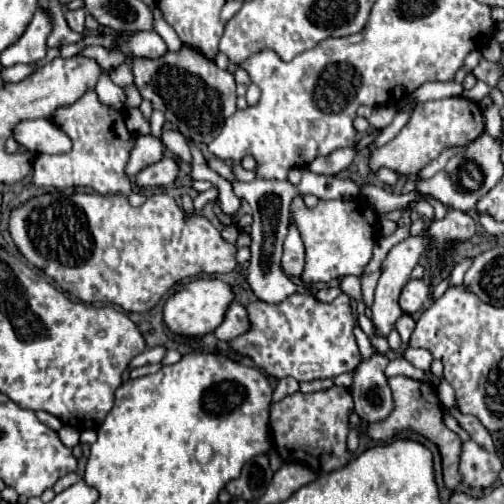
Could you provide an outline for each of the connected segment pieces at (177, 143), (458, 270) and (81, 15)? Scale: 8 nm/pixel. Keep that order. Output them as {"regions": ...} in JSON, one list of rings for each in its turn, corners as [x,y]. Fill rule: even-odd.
{"regions":[[[[167,131],[167,133],[163,133],[161,139],[163,139],[165,147],[167,147],[179,161],[187,161],[187,163],[189,163],[191,153],[189,153],[187,141],[185,141],[185,137],[183,137],[181,133],[177,133],[177,131]]],[[[463,259],[461,263],[457,263],[457,267],[451,271],[451,277],[449,277],[449,287],[459,287],[463,283],[463,275],[465,271],[469,269],[471,265],[471,259]]],[[[75,9],[75,11],[65,11],[65,19],[69,27],[77,33],[85,31],[85,9]]]]}

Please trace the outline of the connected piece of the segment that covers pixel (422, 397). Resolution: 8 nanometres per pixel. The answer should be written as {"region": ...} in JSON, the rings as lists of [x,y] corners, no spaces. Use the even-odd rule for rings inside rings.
{"region":[[[389,377],[387,379],[391,391],[393,391],[393,399],[395,399],[395,409],[393,413],[379,423],[373,423],[367,427],[367,433],[373,441],[389,441],[395,435],[403,433],[403,431],[413,431],[419,433],[423,437],[427,437],[431,443],[437,445],[439,453],[441,453],[441,465],[443,465],[443,483],[449,491],[455,491],[461,483],[461,475],[457,471],[459,467],[459,453],[461,453],[461,439],[449,431],[443,423],[443,405],[437,397],[437,393],[433,391],[431,385],[423,383],[423,381],[415,381],[409,377]]]}

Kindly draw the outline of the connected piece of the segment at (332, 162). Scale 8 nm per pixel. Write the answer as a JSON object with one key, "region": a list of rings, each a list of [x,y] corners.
{"region":[[[347,147],[347,149],[337,149],[335,153],[327,155],[327,157],[317,157],[311,165],[307,165],[307,169],[311,173],[323,174],[323,175],[337,175],[341,173],[343,169],[347,169],[353,161],[356,152],[353,151],[353,147]]]}

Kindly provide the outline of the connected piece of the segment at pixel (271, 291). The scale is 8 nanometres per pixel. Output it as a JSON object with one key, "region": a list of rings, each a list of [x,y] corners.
{"region":[[[253,179],[249,183],[231,181],[233,193],[241,199],[245,199],[253,209],[253,231],[251,231],[251,261],[249,261],[249,275],[247,281],[257,295],[257,299],[265,303],[279,303],[291,293],[309,293],[309,289],[299,287],[287,279],[287,275],[281,269],[281,247],[283,239],[287,235],[289,227],[289,205],[295,195],[299,195],[297,187],[293,187],[289,181],[263,181]]]}

